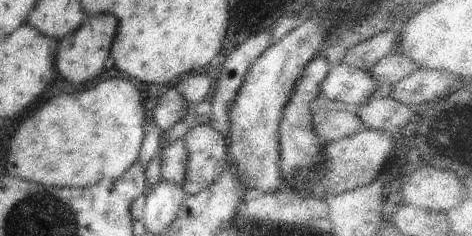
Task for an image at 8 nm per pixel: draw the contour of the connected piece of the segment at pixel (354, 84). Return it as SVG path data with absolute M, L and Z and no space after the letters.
M336 64L321 84L319 96L330 101L350 103L355 108L369 100L380 83L368 71Z

